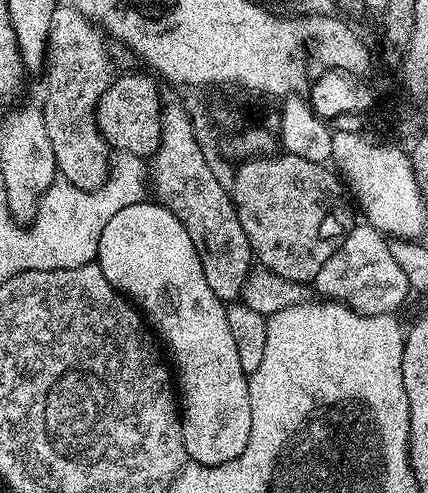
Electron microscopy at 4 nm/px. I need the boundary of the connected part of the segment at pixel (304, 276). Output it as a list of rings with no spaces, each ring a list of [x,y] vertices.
[[[283,151],[280,156],[278,155],[279,154],[259,154],[253,158],[243,159],[241,163],[239,163],[242,165],[234,172],[234,188],[232,184],[234,209],[240,218],[240,226],[244,226],[244,234],[248,234],[248,242],[250,243],[250,249],[254,252],[254,259],[261,267],[272,270],[272,274],[280,274],[280,278],[284,278],[285,280],[300,282],[301,284],[310,284],[316,278],[316,274],[320,274],[320,266],[324,266],[324,262],[328,262],[328,258],[332,258],[332,254],[336,254],[336,250],[340,250],[344,238],[354,228],[356,223],[356,217],[354,217],[355,209],[348,199],[348,192],[342,180],[339,179],[325,163],[318,164],[305,158],[297,157],[296,154],[286,151]]]

